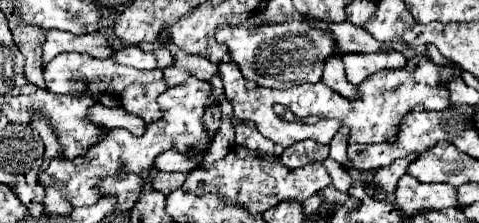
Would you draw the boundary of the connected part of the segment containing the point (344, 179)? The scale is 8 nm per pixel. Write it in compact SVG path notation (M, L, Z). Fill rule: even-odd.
M326 158L322 164L326 166L326 170L328 170L330 178L332 178L332 186L348 186L348 188L352 186L352 178L350 178L350 174L348 174L348 170L344 166L334 162L332 158Z

